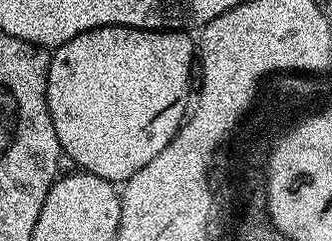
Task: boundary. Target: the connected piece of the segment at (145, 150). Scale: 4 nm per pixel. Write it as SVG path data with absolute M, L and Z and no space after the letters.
M109 24L99 28L88 28L80 34L76 34L68 42L57 45L53 49L48 70L48 86L46 97L48 98L48 110L52 114L52 122L56 126L56 138L60 142L63 153L75 160L77 167L84 172L91 172L93 176L99 176L111 182L125 182L130 179L136 170L148 166L168 142L172 142L174 135L178 133L184 121L187 119L187 110L183 107L184 98L184 70L190 65L189 43L172 35L170 30L151 30L149 28L129 28L119 24Z

